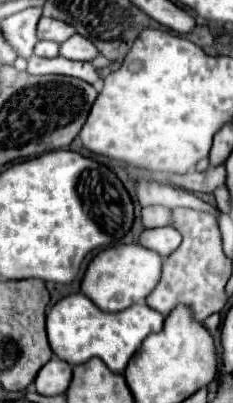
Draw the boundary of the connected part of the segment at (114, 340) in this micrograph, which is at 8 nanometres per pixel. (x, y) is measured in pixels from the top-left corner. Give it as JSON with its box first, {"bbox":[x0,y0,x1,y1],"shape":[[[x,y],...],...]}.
{"bbox":[46,294,164,374],"shape":[[[70,294],[62,298],[52,306],[50,314],[46,316],[48,340],[58,358],[76,366],[98,356],[104,360],[108,368],[112,368],[112,372],[120,372],[120,374],[124,372],[128,360],[138,350],[142,340],[152,332],[160,332],[162,324],[164,324],[164,316],[148,308],[146,304],[134,304],[122,312],[110,314],[96,308],[96,304],[92,304],[92,300],[84,294]]]}

